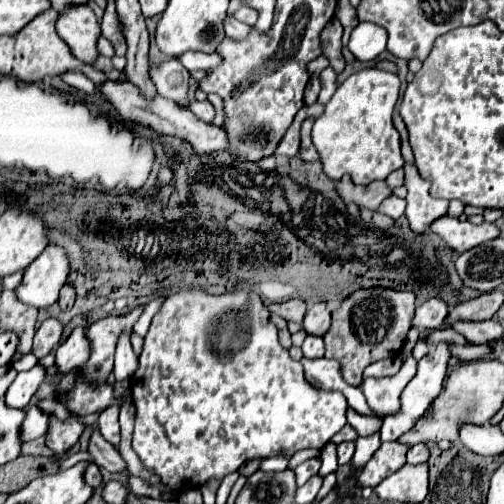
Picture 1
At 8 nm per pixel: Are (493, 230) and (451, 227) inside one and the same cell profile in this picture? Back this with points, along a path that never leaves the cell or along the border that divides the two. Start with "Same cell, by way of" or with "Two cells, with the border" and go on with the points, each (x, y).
Same cell, by way of (461, 226)

